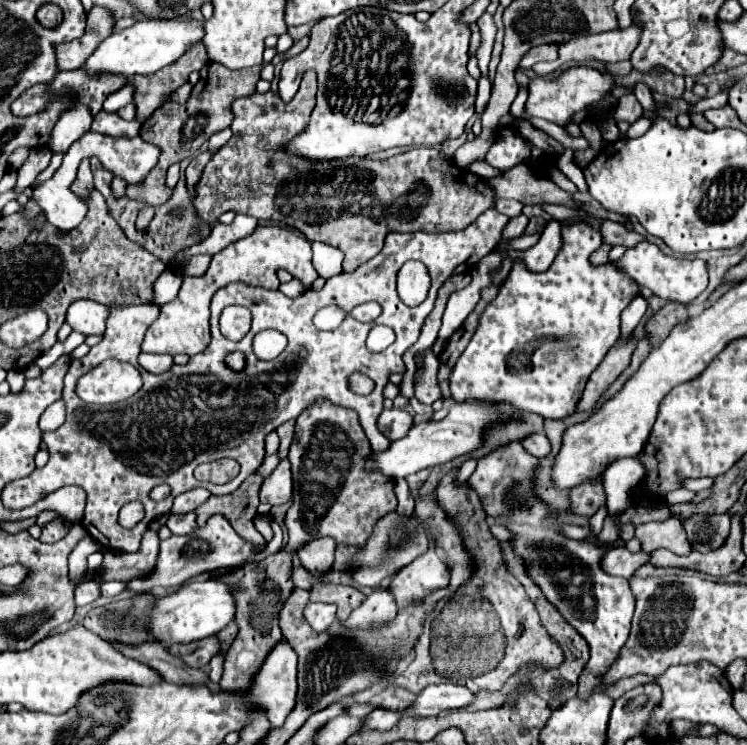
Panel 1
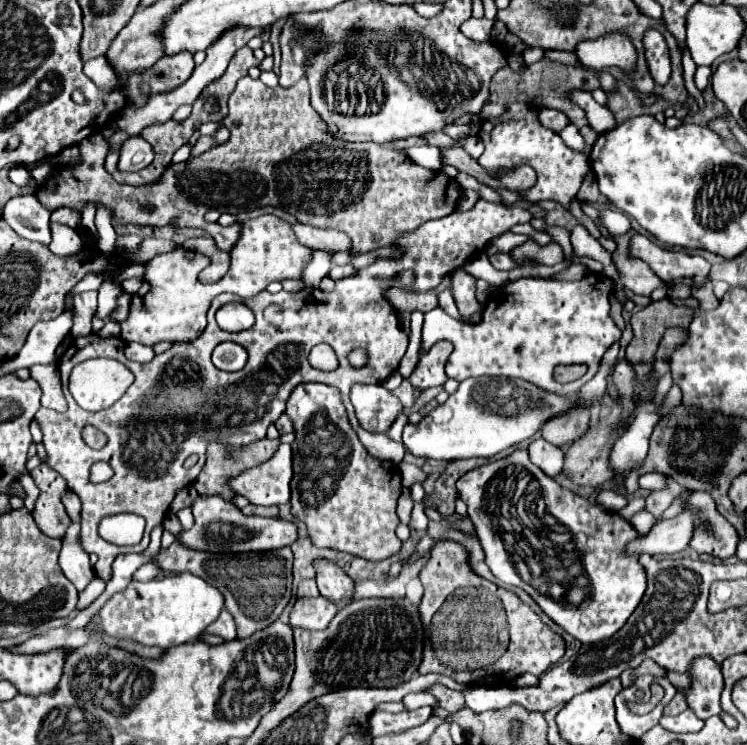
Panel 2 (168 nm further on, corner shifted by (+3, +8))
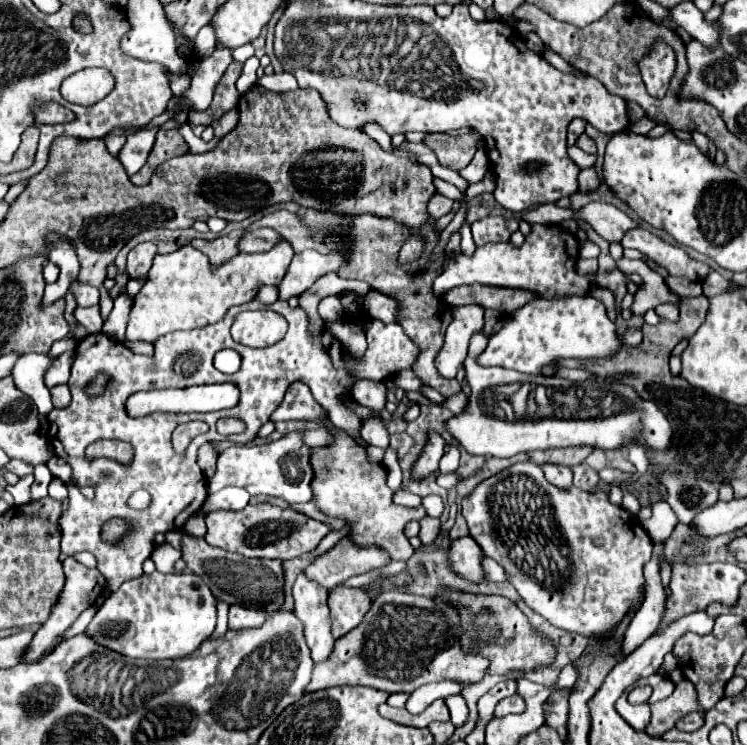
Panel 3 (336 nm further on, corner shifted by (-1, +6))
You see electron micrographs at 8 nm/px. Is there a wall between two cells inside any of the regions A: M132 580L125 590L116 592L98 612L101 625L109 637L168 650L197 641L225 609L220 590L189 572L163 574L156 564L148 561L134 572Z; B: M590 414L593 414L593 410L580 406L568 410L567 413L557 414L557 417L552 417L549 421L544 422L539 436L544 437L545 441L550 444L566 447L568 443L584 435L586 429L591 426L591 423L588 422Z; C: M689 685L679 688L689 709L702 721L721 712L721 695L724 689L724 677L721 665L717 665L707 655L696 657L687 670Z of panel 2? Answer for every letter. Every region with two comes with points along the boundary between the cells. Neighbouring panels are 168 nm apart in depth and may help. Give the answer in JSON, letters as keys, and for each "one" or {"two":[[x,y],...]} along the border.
{"A":{"two":[[162,574],[147,581],[133,581]]},"B":"one","C":"one"}

